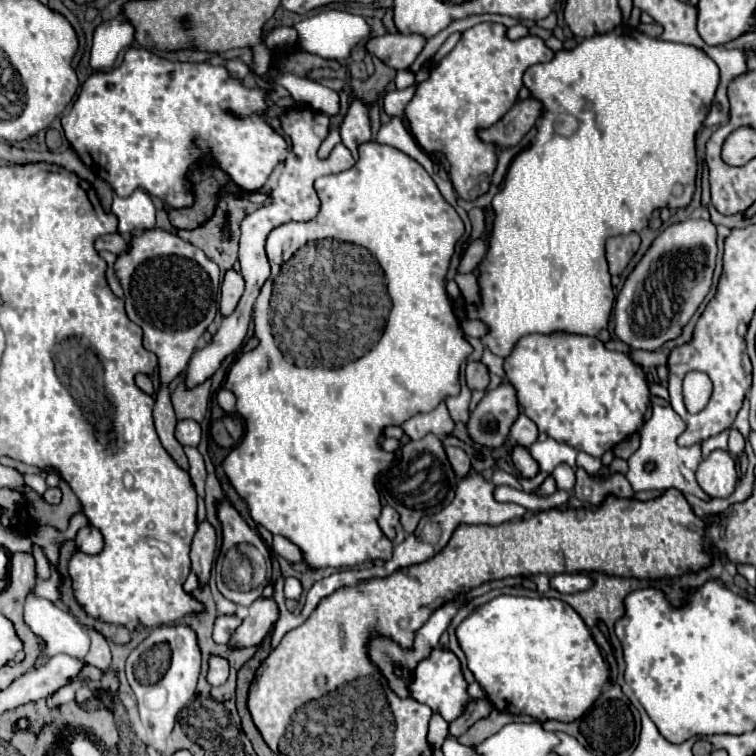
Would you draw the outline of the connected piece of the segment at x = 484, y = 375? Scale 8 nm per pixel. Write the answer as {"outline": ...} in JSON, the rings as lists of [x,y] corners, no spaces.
{"outline":[[[468,363],[468,367],[466,367],[466,385],[472,391],[476,391],[476,389],[484,391],[488,387],[488,381],[490,381],[490,377],[488,377],[488,371],[482,363]]]}

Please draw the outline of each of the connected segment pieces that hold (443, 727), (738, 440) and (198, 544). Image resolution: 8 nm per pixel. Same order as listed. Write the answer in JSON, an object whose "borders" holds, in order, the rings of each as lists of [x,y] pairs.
{"borders":[[[[434,715],[430,719],[430,725],[428,725],[428,741],[430,741],[430,747],[436,751],[442,747],[444,739],[448,735],[448,723],[440,717],[440,715]]],[[[730,427],[728,431],[730,431],[730,437],[728,437],[728,451],[730,451],[732,455],[740,455],[742,449],[744,449],[744,437],[742,437],[742,433],[740,433],[736,427]]],[[[200,521],[198,531],[194,533],[194,539],[192,539],[190,559],[192,559],[192,569],[198,573],[202,585],[208,583],[214,551],[216,551],[216,529],[208,521]]]]}

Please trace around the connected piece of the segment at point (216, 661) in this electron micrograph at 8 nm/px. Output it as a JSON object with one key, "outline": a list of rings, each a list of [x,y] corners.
{"outline":[[[210,655],[208,657],[208,673],[206,673],[206,681],[210,685],[222,685],[228,679],[228,661],[224,657],[218,655]]]}

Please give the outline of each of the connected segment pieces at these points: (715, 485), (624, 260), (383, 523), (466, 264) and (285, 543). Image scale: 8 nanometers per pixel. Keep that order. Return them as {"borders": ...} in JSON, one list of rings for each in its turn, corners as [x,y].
{"borders":[[[[716,449],[698,465],[696,479],[710,497],[728,497],[738,481],[734,459],[728,451]]],[[[630,233],[630,235],[620,235],[620,237],[610,237],[606,241],[606,261],[608,261],[608,269],[612,275],[620,275],[630,259],[634,257],[634,253],[640,249],[640,237],[638,233]]],[[[384,507],[380,513],[380,519],[378,519],[378,525],[388,539],[394,539],[396,527],[398,527],[398,513],[392,507]]],[[[482,238],[474,240],[467,248],[458,268],[460,273],[469,273],[477,268],[484,258],[487,245]]],[[[276,535],[274,537],[274,549],[280,557],[284,557],[288,563],[304,563],[304,553],[302,549],[298,549],[292,541],[288,541],[286,537]]]]}

